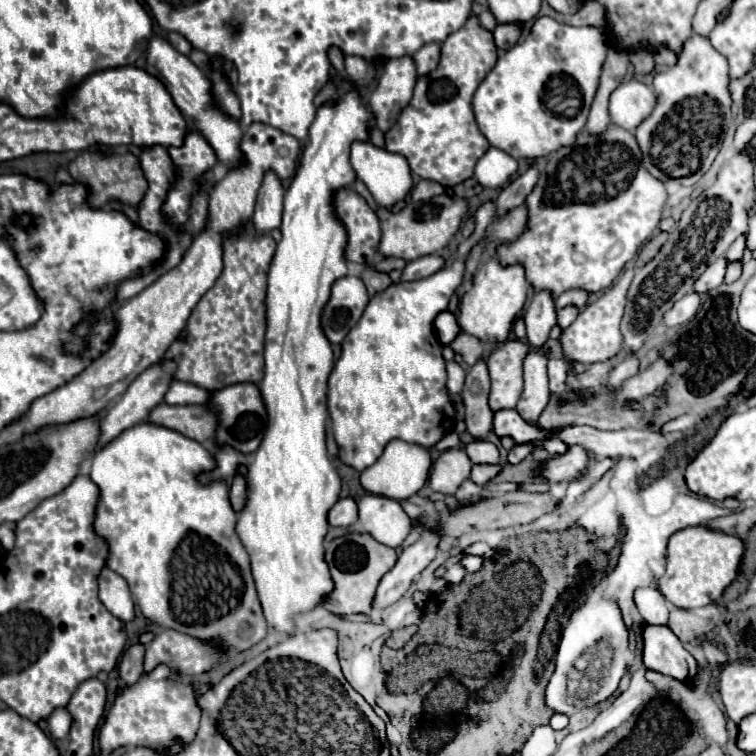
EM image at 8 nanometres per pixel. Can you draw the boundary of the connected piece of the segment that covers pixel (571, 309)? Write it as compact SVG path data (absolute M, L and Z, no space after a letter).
M565 306L563 310L557 312L557 324L561 328L567 328L577 318L577 314L579 314L579 308L577 306Z

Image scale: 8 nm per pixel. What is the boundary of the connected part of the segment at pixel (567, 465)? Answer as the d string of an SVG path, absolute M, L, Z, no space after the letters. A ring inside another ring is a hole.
M569 446L567 454L553 456L539 474L547 478L549 484L557 484L557 482L569 482L571 478L577 478L579 474L583 474L587 466L589 466L587 450L583 446Z

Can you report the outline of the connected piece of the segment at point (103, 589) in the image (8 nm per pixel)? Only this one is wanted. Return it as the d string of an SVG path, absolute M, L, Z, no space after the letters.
M103 568L99 576L99 598L103 606L119 620L133 620L133 600L127 582L109 568Z

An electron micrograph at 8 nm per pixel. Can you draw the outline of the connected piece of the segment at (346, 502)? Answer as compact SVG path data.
M341 498L329 510L329 524L331 526L351 526L357 522L357 504L353 498Z

